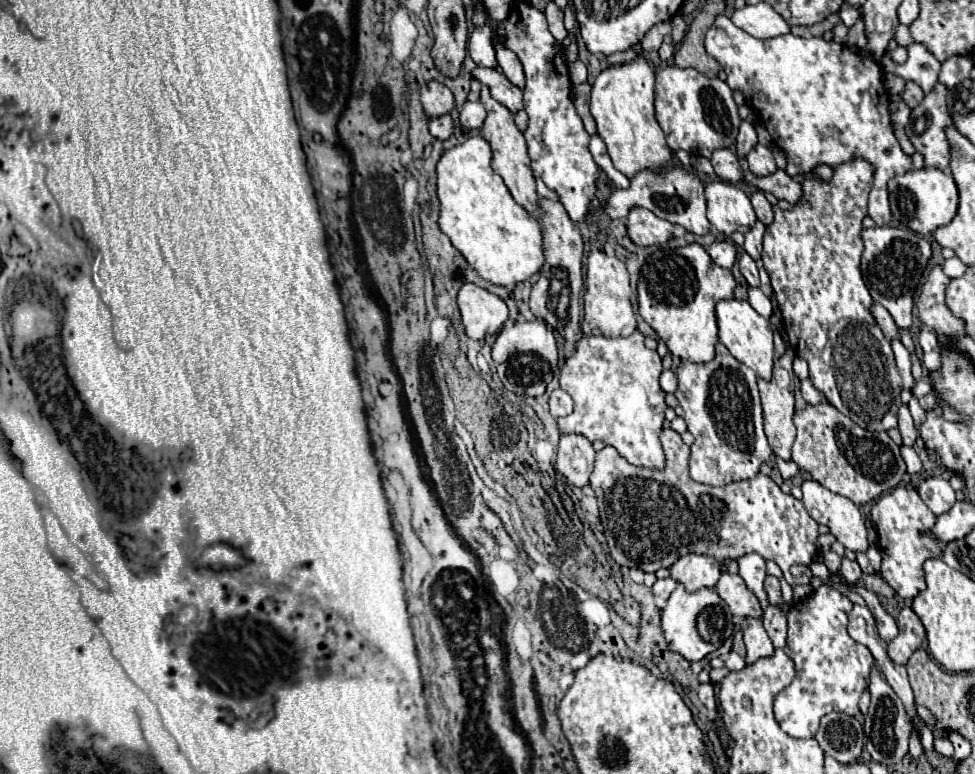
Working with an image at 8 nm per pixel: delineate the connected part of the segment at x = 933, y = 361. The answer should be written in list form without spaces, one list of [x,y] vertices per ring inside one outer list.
[[[939,351],[924,353],[923,364],[929,372],[940,370],[941,354]]]

